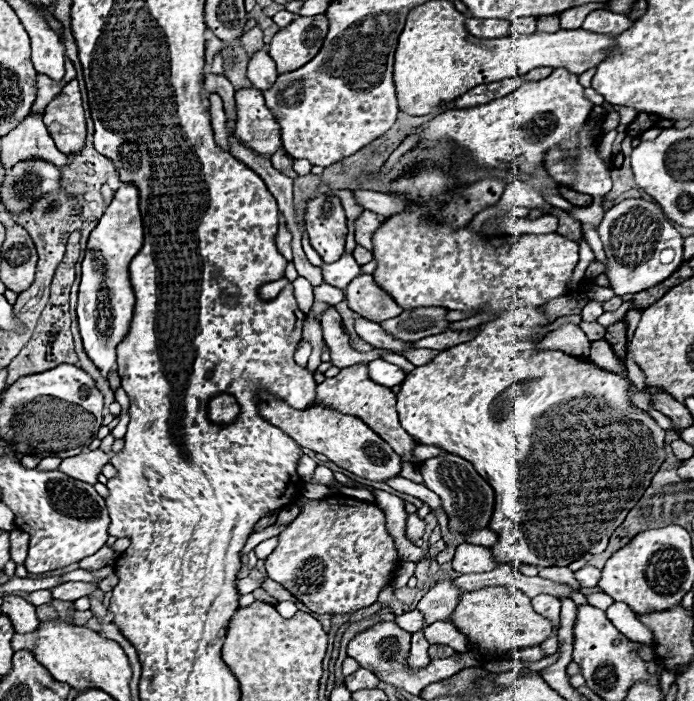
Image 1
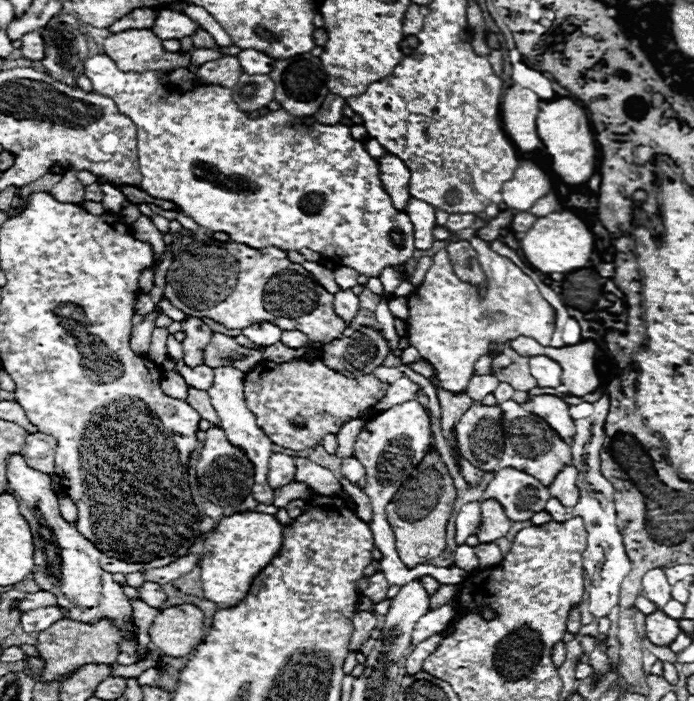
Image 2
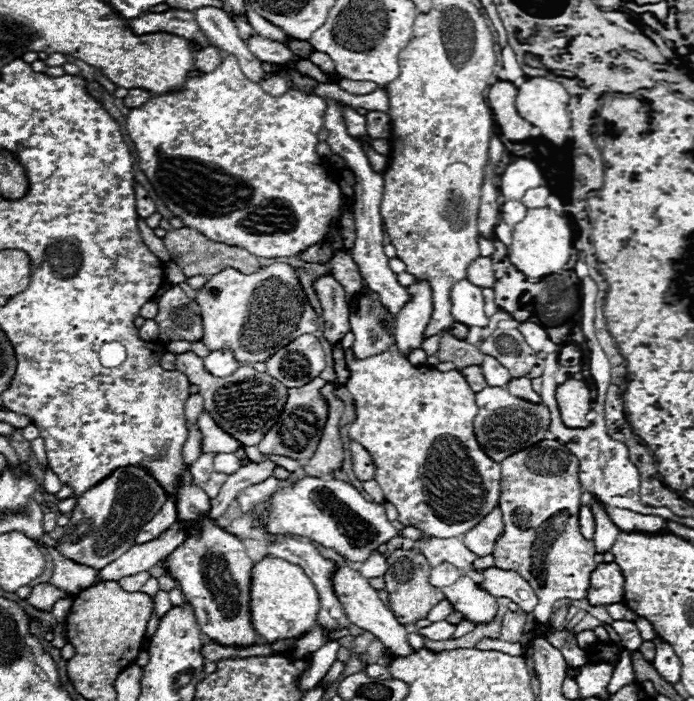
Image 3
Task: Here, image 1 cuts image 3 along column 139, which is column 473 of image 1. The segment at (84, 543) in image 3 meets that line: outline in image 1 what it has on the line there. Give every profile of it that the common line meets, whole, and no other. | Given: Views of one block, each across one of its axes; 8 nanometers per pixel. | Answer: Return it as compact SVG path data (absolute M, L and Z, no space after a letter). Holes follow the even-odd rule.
M442 452L436 458L426 460L426 468L420 468L426 488L436 492L442 498L442 510L448 516L448 530L456 536L466 536L474 530L488 528L488 522L494 512L494 490L488 482L474 470L470 462L460 456Z

